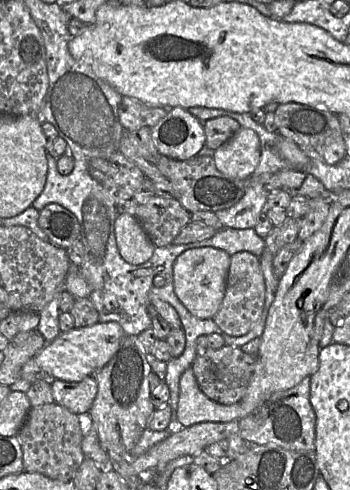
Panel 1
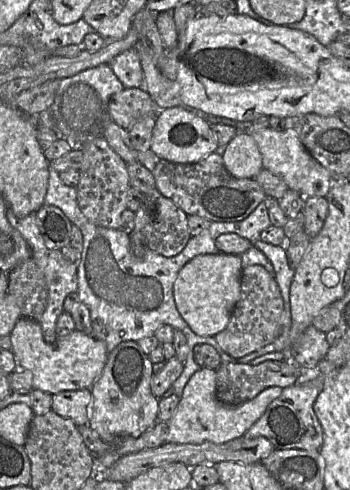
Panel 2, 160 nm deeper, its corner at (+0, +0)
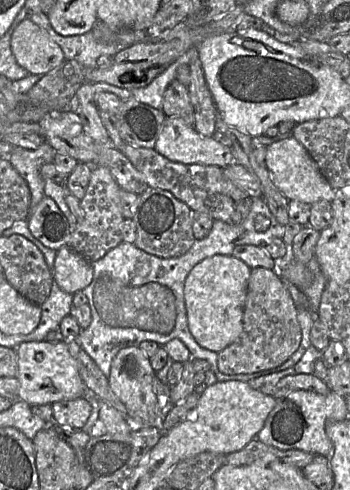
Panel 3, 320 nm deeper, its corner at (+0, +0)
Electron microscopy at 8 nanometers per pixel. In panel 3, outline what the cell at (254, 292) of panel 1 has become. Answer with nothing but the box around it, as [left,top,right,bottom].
[218,267,302,374]

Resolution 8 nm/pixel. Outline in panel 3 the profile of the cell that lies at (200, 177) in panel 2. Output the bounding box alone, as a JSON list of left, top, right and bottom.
[119,144,253,225]

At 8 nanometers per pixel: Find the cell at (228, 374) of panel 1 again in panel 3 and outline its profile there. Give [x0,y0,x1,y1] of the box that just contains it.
[248,374,331,400]

